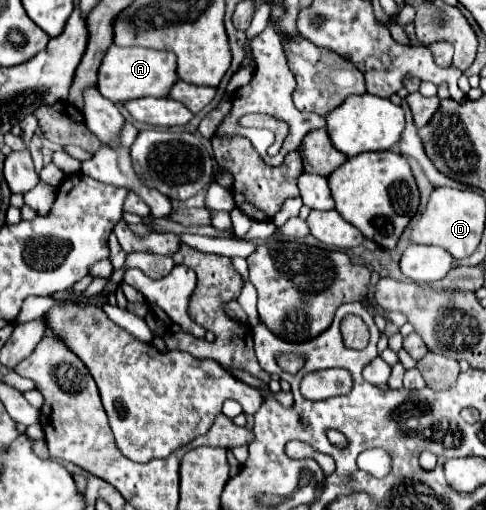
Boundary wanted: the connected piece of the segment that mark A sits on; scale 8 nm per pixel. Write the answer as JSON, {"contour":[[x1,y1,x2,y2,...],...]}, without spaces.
{"contour":[[111,45,99,67,97,87,101,95,113,99,113,103,125,103,139,97,167,97,175,81,177,81,177,63,171,51]]}

